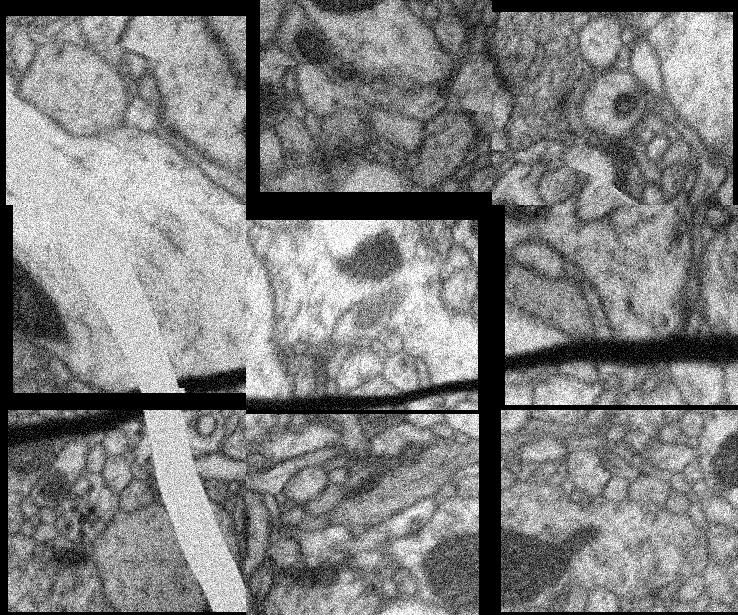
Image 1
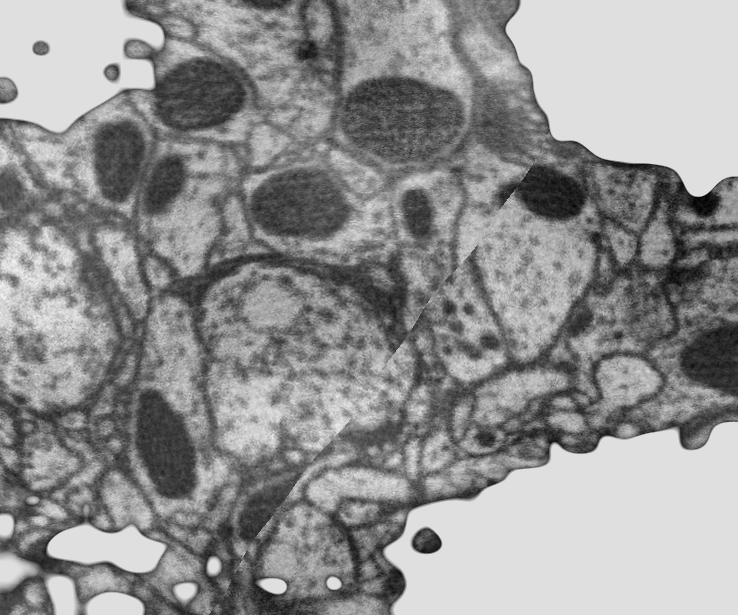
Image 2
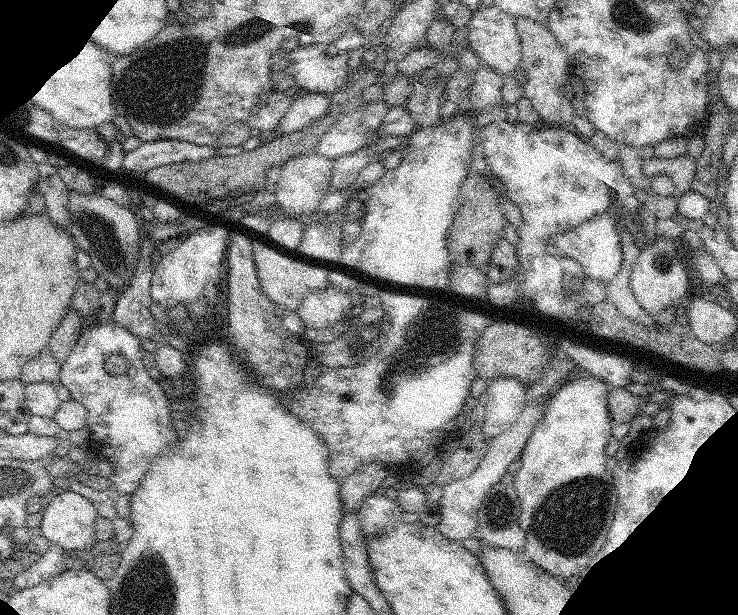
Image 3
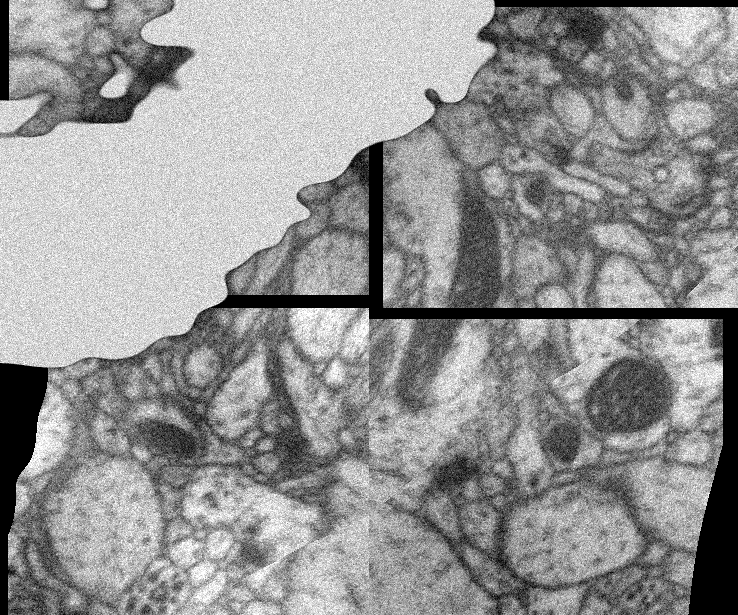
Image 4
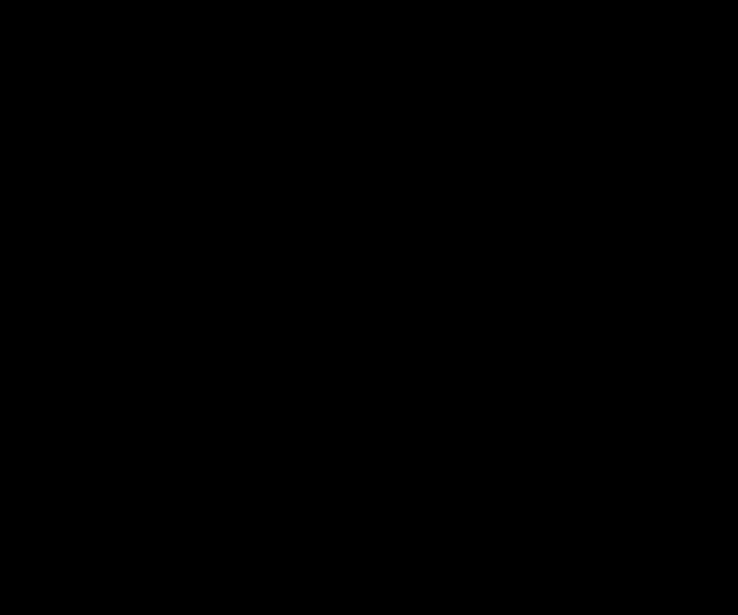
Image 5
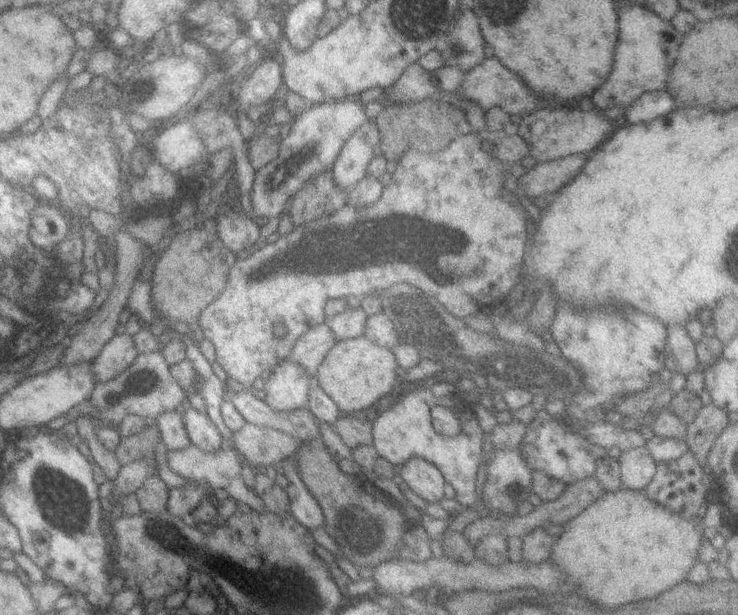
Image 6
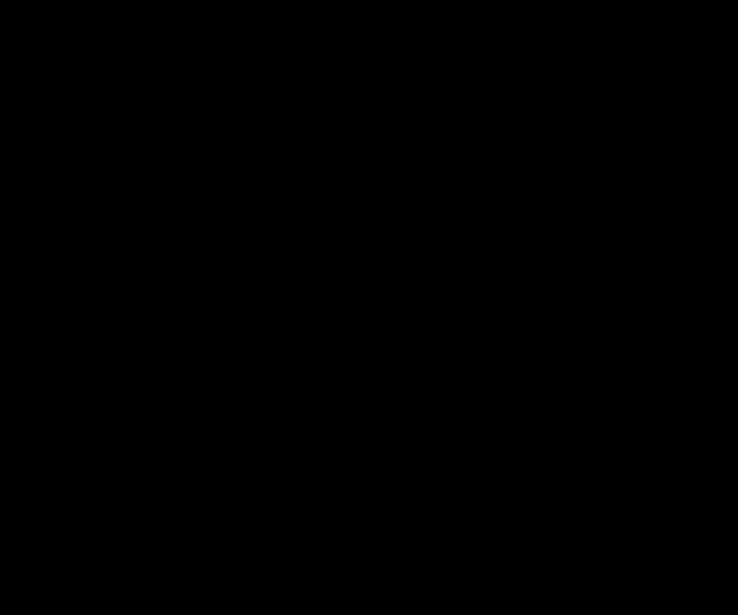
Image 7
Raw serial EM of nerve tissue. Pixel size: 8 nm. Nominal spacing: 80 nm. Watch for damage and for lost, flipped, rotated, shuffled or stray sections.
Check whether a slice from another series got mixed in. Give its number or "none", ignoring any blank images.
2

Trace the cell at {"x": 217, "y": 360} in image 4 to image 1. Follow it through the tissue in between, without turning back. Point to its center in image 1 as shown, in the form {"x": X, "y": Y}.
{"x": 302, "y": 488}

